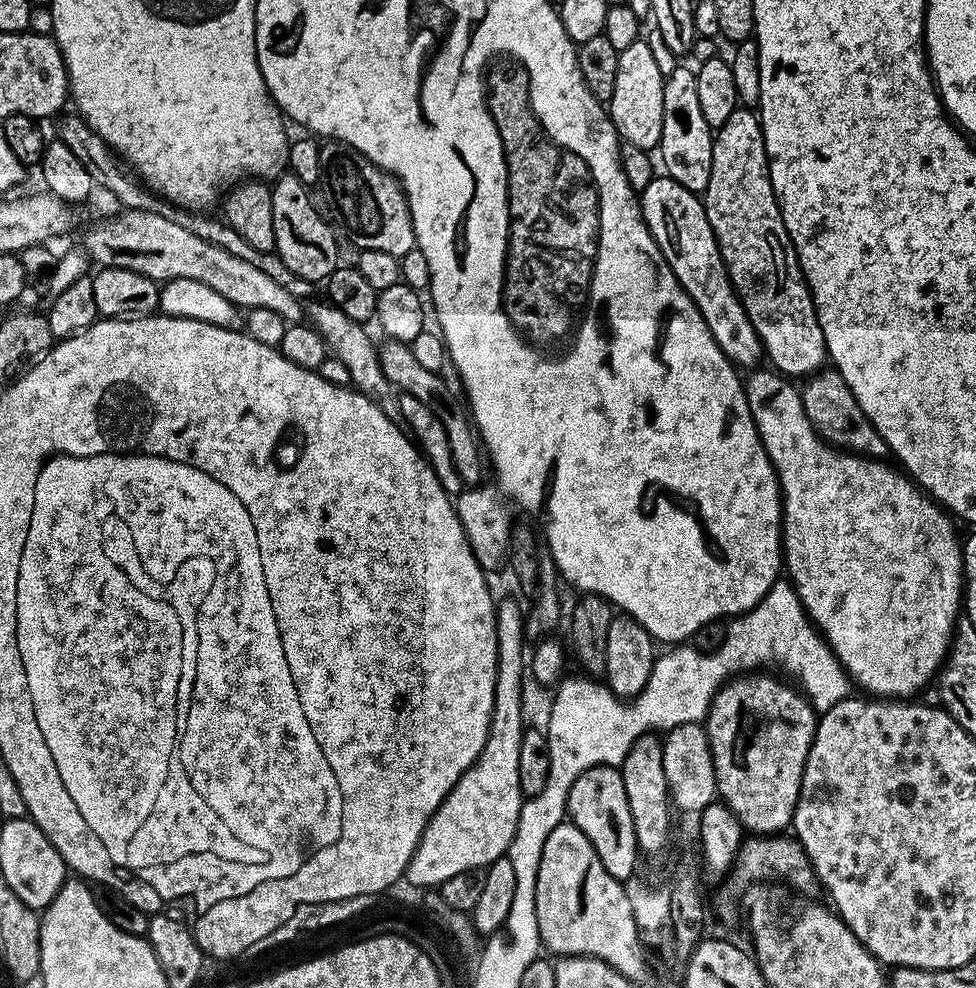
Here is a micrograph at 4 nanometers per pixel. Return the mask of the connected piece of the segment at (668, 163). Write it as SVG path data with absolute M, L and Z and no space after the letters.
M677 66L674 74L664 77L662 94L662 138L658 155L664 163L663 171L674 182L686 186L686 190L702 194L710 182L712 169L712 141L714 130L706 122L698 103L698 82L690 67Z

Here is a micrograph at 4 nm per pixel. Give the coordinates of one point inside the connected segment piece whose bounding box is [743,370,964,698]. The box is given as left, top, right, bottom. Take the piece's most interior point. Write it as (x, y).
(879, 570)

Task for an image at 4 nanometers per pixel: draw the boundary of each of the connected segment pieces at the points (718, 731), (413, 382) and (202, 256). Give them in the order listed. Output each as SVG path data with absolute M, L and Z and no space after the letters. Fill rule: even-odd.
M741 674L735 678L729 679L727 684L723 684L722 687L716 691L716 696L712 699L711 706L708 707L708 714L706 717L708 741L710 742L710 750L714 758L716 791L719 799L737 816L742 828L752 834L780 834L791 825L792 815L796 809L798 794L802 786L802 774L806 766L806 758L810 754L810 746L812 745L814 734L816 733L816 721L818 719L816 709L812 707L807 696L805 696L799 688L793 686L791 683L785 682L779 675L776 675L777 677L768 675L772 674Z
M381 339L377 347L378 362L382 362L382 374L390 378L393 388L418 398L418 402L426 402L430 410L434 410L442 426L446 426L446 438L450 438L450 455L454 457L454 466L458 470L458 478L462 478L465 486L476 486L481 483L486 472L486 456L478 439L478 433L470 419L469 409L465 401L447 384L441 373L425 370L414 359L411 343L403 340ZM460 399L460 400L459 400Z
M130 208L120 215L124 216L98 221L85 234L82 248L93 265L134 270L134 274L142 274L157 282L194 279L210 286L241 310L274 310L274 314L282 314L288 324L299 324L305 319L306 308L300 305L303 304L301 297L290 294L290 290L285 290L280 283L274 282L274 278L258 270L258 266L237 258L230 254L230 250L222 250L222 246L214 246L214 242L190 234L186 226L178 226L178 222L170 222L170 218L162 218L157 212Z

